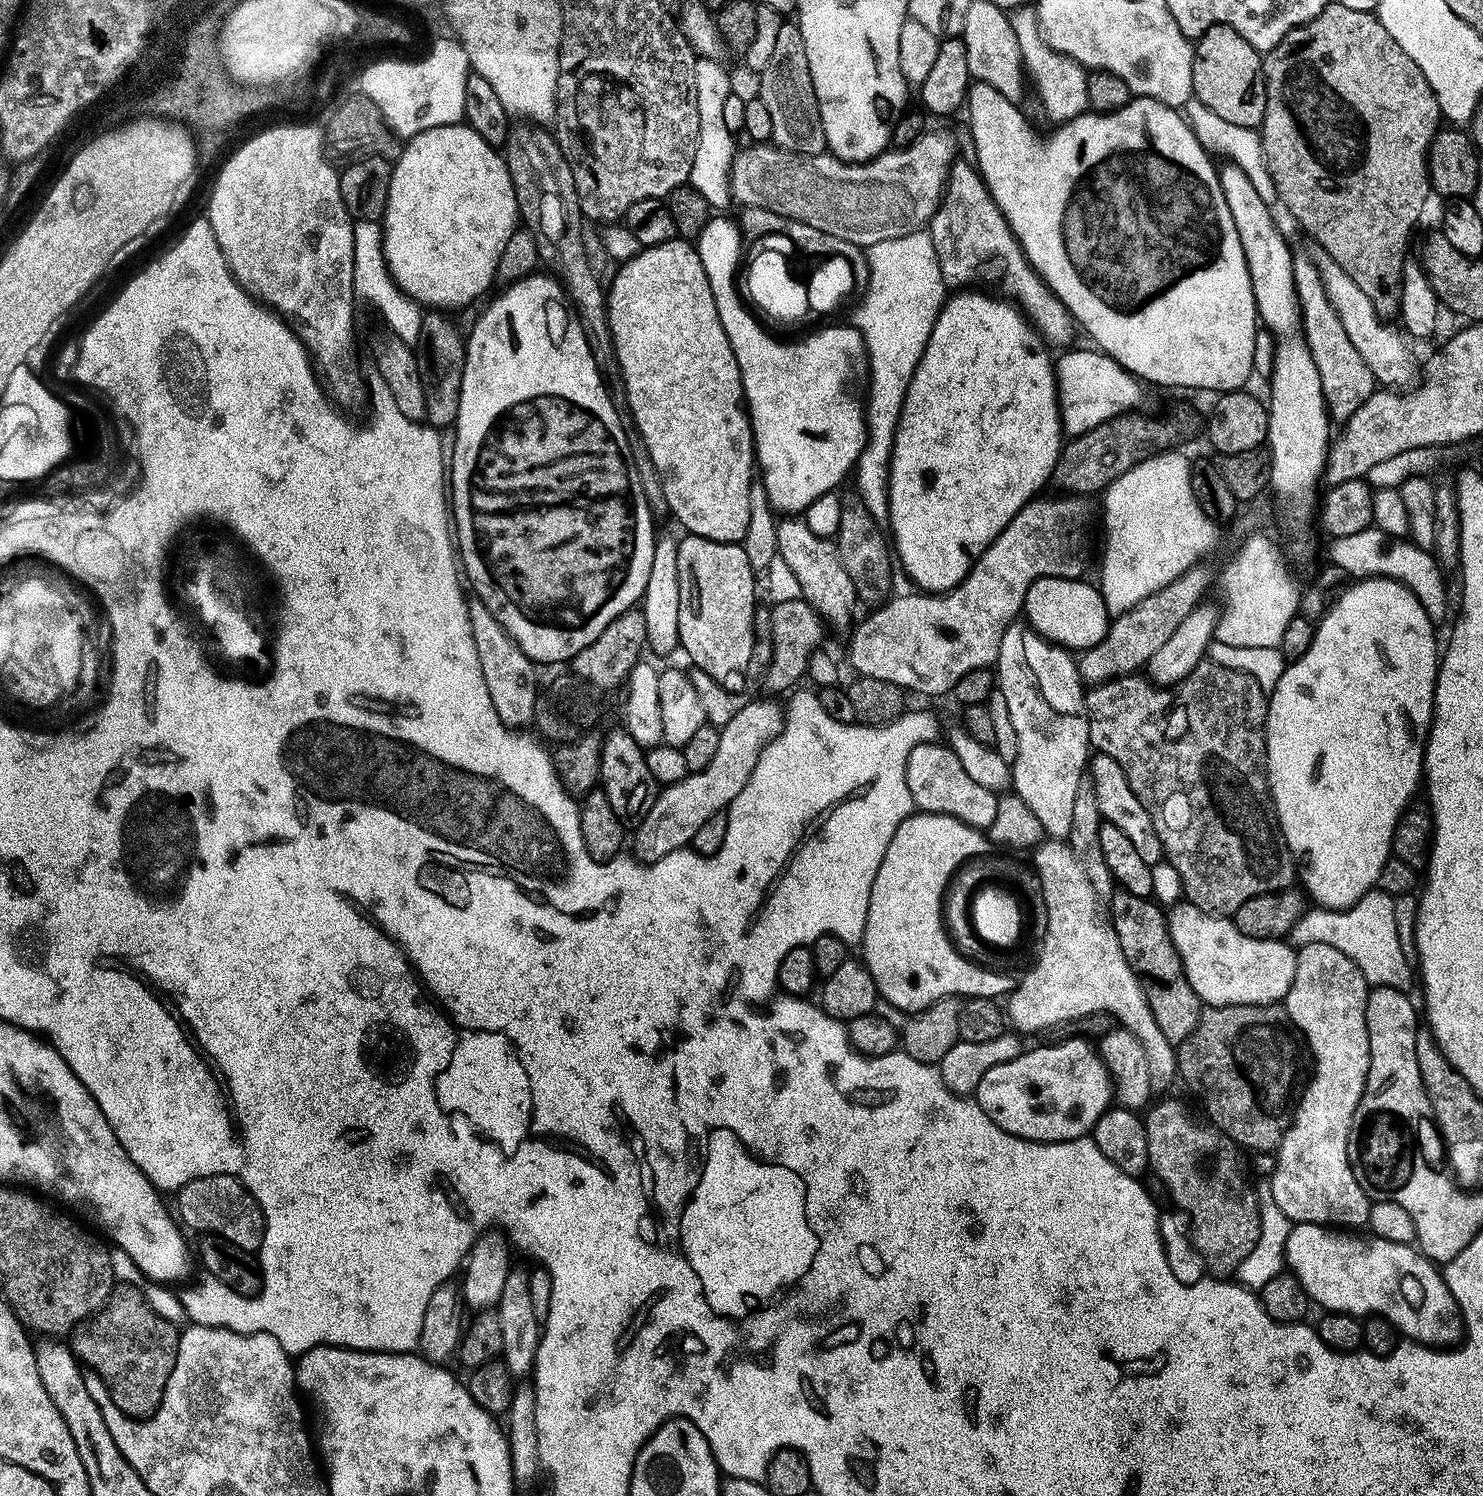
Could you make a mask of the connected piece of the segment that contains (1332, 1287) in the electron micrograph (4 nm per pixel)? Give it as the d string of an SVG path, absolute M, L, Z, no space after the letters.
M1293 1223L1290 1234L1286 1238L1286 1246L1284 1247L1284 1258L1286 1261L1286 1268L1291 1275L1296 1277L1296 1281L1302 1286L1302 1290L1308 1296L1309 1301L1313 1305L1321 1304L1324 1307L1325 1313L1341 1312L1347 1316L1354 1316L1357 1318L1367 1318L1370 1316L1381 1316L1384 1320L1388 1320L1397 1333L1404 1332L1409 1341L1425 1346L1448 1346L1452 1340L1452 1336L1463 1337L1466 1329L1464 1326L1464 1318L1460 1311L1460 1305L1456 1303L1456 1297L1452 1295L1452 1290L1449 1281L1440 1280L1437 1265L1429 1260L1427 1256L1421 1254L1415 1247L1399 1244L1398 1242L1386 1242L1386 1238L1378 1238L1371 1234L1365 1236L1356 1236L1360 1234L1353 1234L1348 1230L1329 1230L1322 1224L1298 1224Z

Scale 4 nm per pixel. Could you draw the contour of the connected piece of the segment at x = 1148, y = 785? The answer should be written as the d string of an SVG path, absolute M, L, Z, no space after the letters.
M1201 662L1194 666L1188 677L1172 687L1155 687L1140 674L1117 676L1085 691L1084 716L1088 720L1089 745L1096 752L1105 752L1110 758L1114 758L1114 762L1118 762L1118 766L1122 766L1122 774L1126 774L1126 782L1130 784L1130 790L1134 790L1138 802L1142 802L1142 806L1146 808L1146 814L1150 814L1154 830L1164 847L1164 860L1172 864L1174 870L1178 870L1178 878L1184 887L1187 903L1198 906L1198 910L1209 912L1212 916L1228 918L1236 913L1242 902L1250 902L1250 898L1258 898L1267 892L1282 892L1286 888L1293 887L1298 876L1298 868L1283 839L1278 838L1277 829L1274 827L1274 816L1269 811L1270 793L1266 775L1268 696L1262 690L1260 683L1250 678L1250 674L1221 664Z

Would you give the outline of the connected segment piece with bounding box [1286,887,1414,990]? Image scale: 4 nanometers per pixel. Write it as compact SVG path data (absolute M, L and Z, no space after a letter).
M1375 887L1367 892L1362 899L1348 908L1331 910L1319 906L1309 907L1301 914L1298 922L1287 929L1287 943L1293 946L1306 944L1329 944L1334 946L1350 962L1362 970L1369 985L1381 988L1411 989L1414 968L1408 965L1404 957L1404 944L1400 941L1400 928L1396 925L1396 904L1393 895Z

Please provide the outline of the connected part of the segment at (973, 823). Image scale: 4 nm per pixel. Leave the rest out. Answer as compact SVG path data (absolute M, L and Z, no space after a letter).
M943 743L918 745L910 752L910 758L906 762L906 786L912 795L913 805L920 812L953 816L963 824L981 830L987 830L990 822L994 822L997 793L986 790L986 786L978 786L978 782L974 782L974 778L962 770L962 762L958 762L951 748Z

